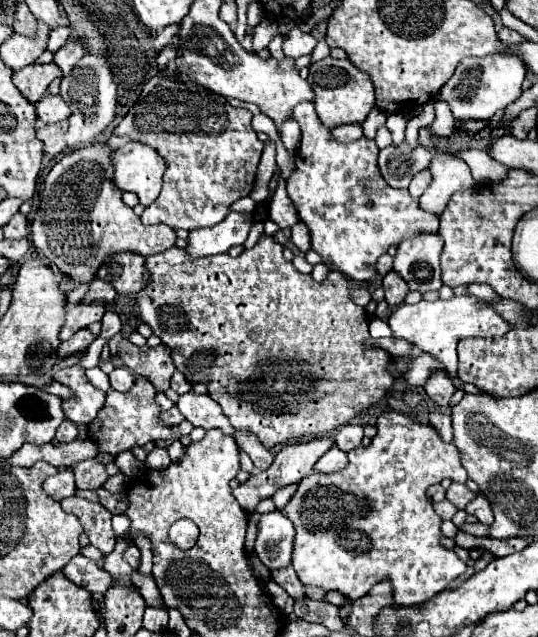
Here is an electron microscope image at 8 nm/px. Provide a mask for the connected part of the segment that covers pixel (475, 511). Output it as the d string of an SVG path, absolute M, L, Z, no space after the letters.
M478 493L478 495L476 495L476 499L474 499L474 501L470 501L470 503L466 505L466 511L468 511L470 515L476 515L480 523L490 525L490 523L494 521L494 515L492 515L490 503L488 503L488 499L486 499L482 493Z

